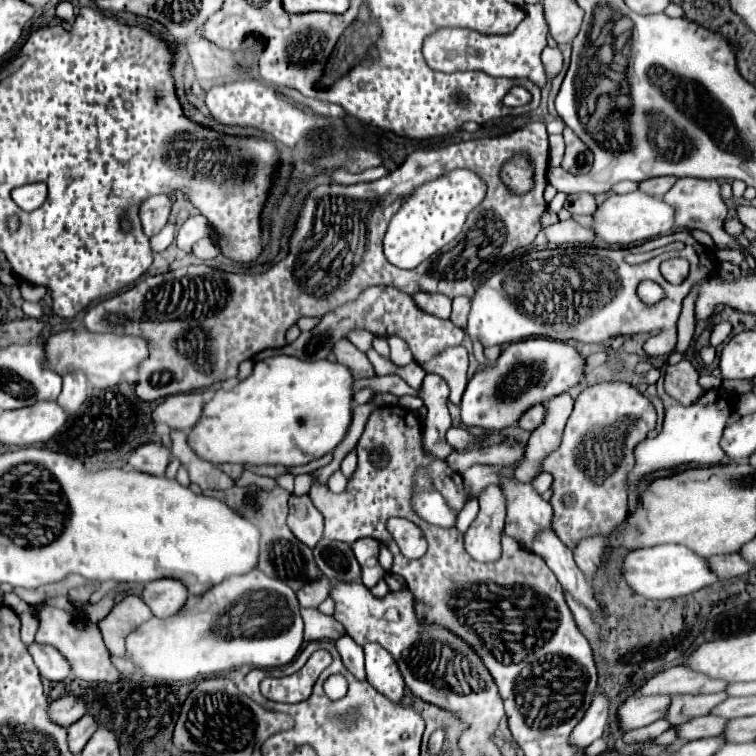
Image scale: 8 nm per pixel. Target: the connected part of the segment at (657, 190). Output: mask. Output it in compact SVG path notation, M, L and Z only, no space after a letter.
M654 177L654 179L646 179L638 183L638 191L648 193L652 197L662 197L672 185L674 185L676 177Z

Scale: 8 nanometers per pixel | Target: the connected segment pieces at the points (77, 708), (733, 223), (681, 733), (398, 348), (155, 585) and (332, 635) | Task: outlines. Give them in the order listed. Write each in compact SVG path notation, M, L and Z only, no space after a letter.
M66 695L50 703L50 719L62 727L70 727L76 719L86 715L86 711L88 711L86 701L74 695Z
M726 219L726 221L724 221L724 231L726 231L730 237L738 239L738 237L742 235L742 231L744 231L744 225L742 225L738 219Z
M704 715L696 717L688 723L676 725L676 739L680 741L694 741L694 739L704 739L704 737L718 737L724 731L726 719L714 717L714 715Z
M390 337L388 345L390 345L390 360L396 367L404 367L404 365L412 363L412 353L410 353L408 345L402 339Z
M158 579L144 587L142 599L150 607L152 615L156 617L170 617L182 609L186 603L188 591L180 581L172 579Z
M302 609L300 613L304 619L304 641L316 641L316 639L318 641L320 639L336 641L340 635L346 633L342 629L342 625L336 619L332 619L330 615L322 615L316 609Z

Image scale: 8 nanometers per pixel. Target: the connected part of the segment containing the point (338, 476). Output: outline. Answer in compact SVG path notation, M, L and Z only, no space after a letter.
M338 471L338 473L334 473L334 475L328 479L328 487L330 487L330 491L340 493L340 491L346 489L346 481L348 481L348 479L344 477L344 473Z

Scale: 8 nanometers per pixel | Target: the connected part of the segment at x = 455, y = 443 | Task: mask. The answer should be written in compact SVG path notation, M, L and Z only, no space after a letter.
M450 427L448 433L446 433L446 439L448 439L448 443L450 443L454 449L470 447L470 445L476 441L476 439L474 439L468 431L464 431L462 427Z

